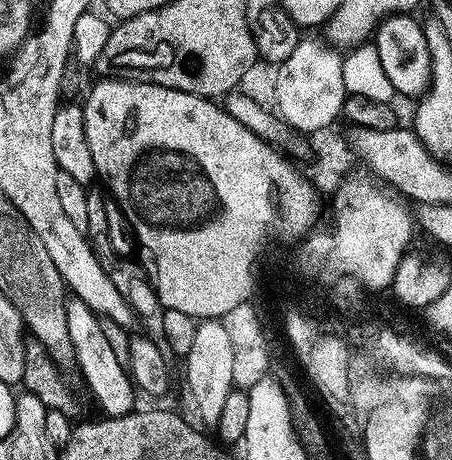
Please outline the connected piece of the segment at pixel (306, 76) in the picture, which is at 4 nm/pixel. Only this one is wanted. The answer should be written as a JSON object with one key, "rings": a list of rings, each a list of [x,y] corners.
{"rings":[[[302,38],[295,50],[276,69],[277,81],[273,84],[273,96],[277,99],[275,112],[281,119],[302,134],[334,127],[345,107],[347,93],[343,86],[343,56],[336,47],[320,44],[317,40]]]}

